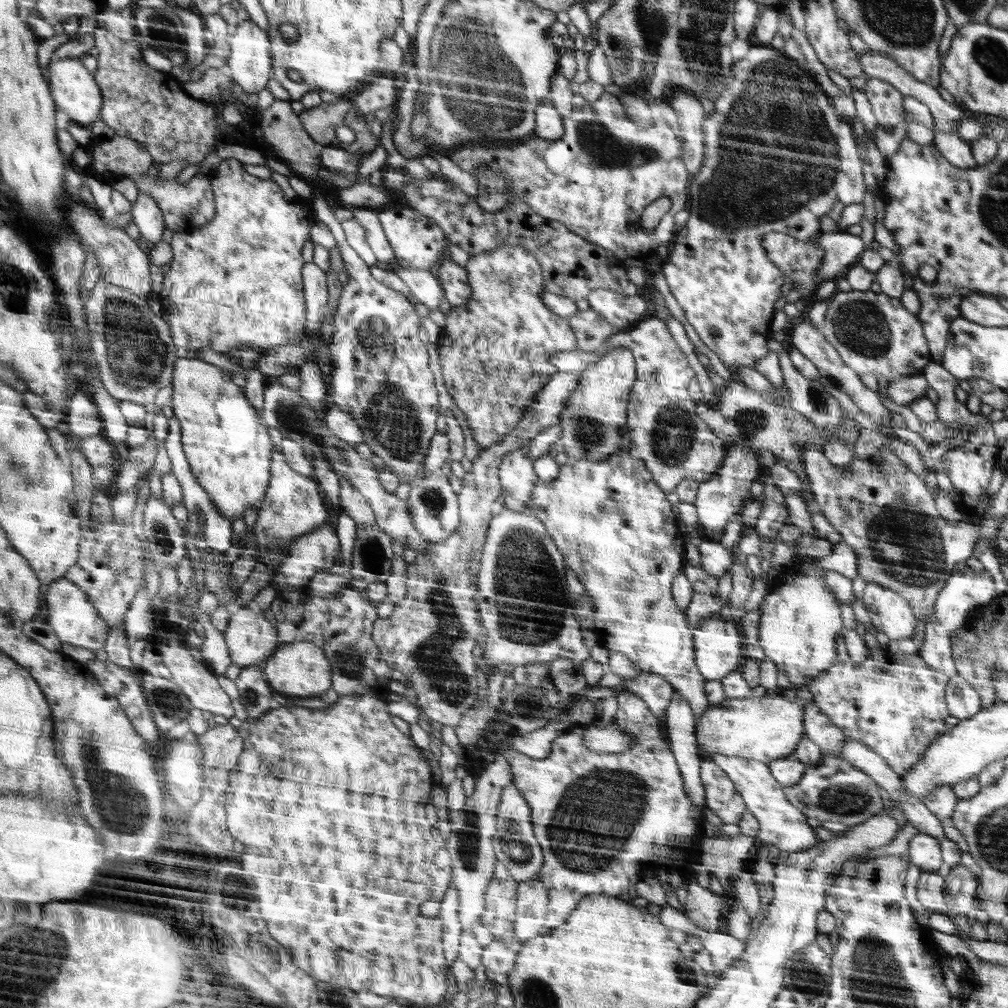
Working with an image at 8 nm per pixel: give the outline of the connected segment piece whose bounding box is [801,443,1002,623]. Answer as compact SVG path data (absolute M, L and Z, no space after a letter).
M808 443L801 454L804 470L809 478L813 500L817 510L843 536L843 542L853 548L856 554L857 575L866 583L876 583L906 597L918 620L930 622L936 614L936 600L939 593L952 578L954 566L970 558L978 538L994 539L1000 521L984 517L979 522L960 520L949 523L935 507L935 500L926 483L914 474L890 449L882 447L876 458L854 459L847 465L834 465L828 461L823 449Z

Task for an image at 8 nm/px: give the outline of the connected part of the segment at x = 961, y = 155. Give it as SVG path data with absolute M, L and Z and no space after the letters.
M936 127L932 129L934 132L933 144L943 157L959 168L976 168L974 153L971 146L963 137L956 133L943 132L942 129Z

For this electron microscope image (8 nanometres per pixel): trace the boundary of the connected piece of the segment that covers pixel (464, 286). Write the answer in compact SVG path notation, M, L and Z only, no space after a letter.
M451 260L440 265L437 278L441 284L450 306L464 306L471 298L472 289L467 276L467 269Z

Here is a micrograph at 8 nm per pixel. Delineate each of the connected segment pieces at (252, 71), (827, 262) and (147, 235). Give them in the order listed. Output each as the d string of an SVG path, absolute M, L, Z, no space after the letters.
M250 20L240 22L228 42L232 48L229 67L233 81L243 95L258 94L266 89L273 76L273 56L267 31Z
M847 231L820 233L813 238L826 253L820 263L818 281L837 280L844 275L849 266L858 263L859 256L865 251L862 239Z
M140 189L138 200L132 206L133 221L141 229L146 242L162 242L167 226L164 211L157 200L145 191L147 190Z

